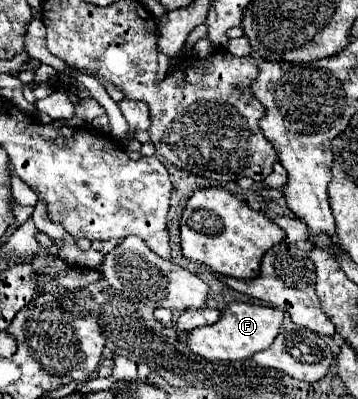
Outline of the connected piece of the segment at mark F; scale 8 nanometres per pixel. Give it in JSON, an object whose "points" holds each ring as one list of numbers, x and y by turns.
{"points":[[230,302,220,314,220,320,212,326,202,326,190,332,188,336,188,348,204,356,208,360,244,360,252,354,268,348,274,338,278,336,280,324,284,320,282,310,270,308,270,306,258,306,250,302]]}

